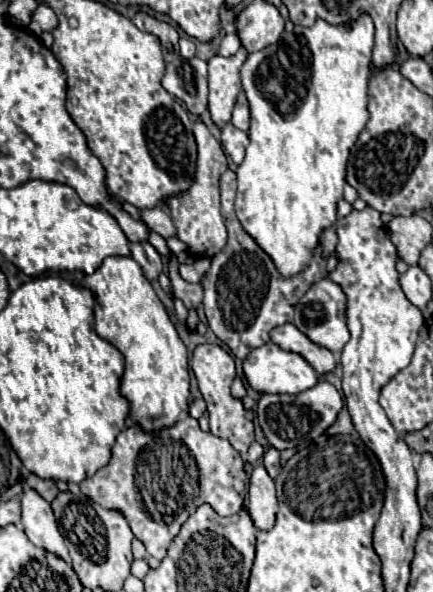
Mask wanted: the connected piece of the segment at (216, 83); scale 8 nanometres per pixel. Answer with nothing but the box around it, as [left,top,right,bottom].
[209,50,247,128]

